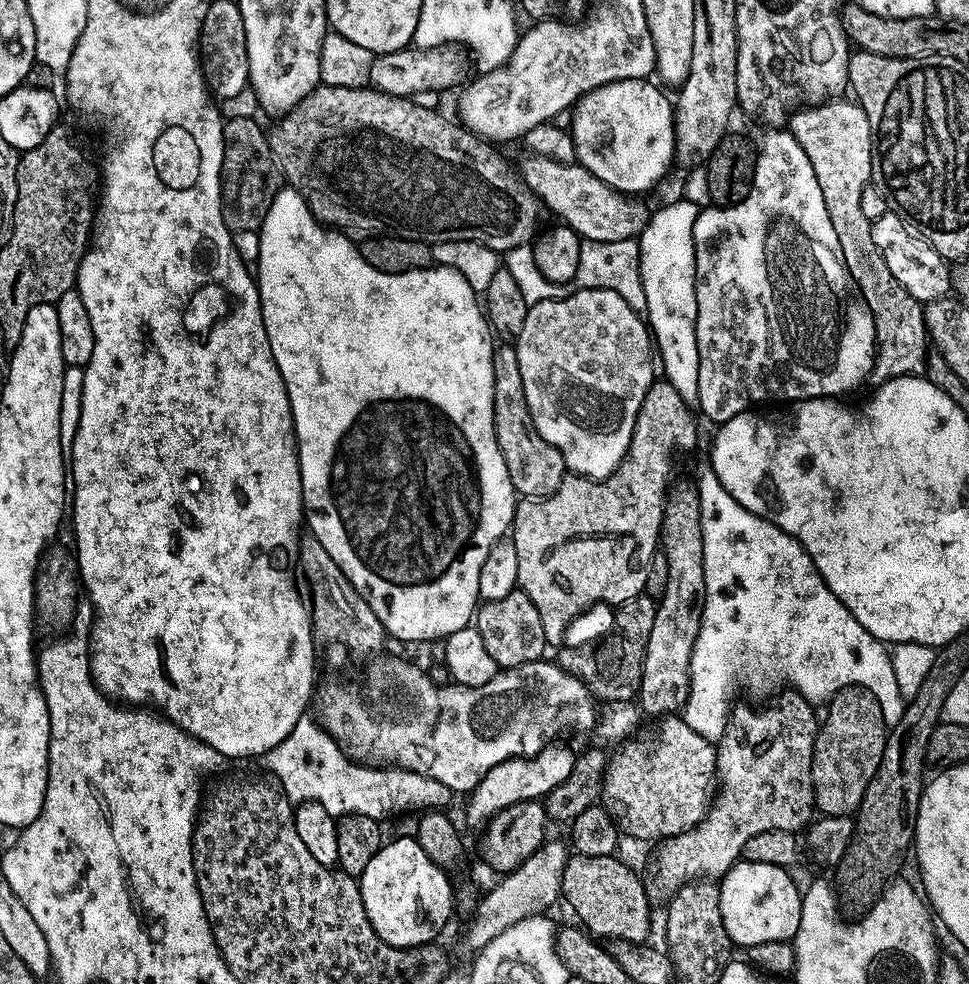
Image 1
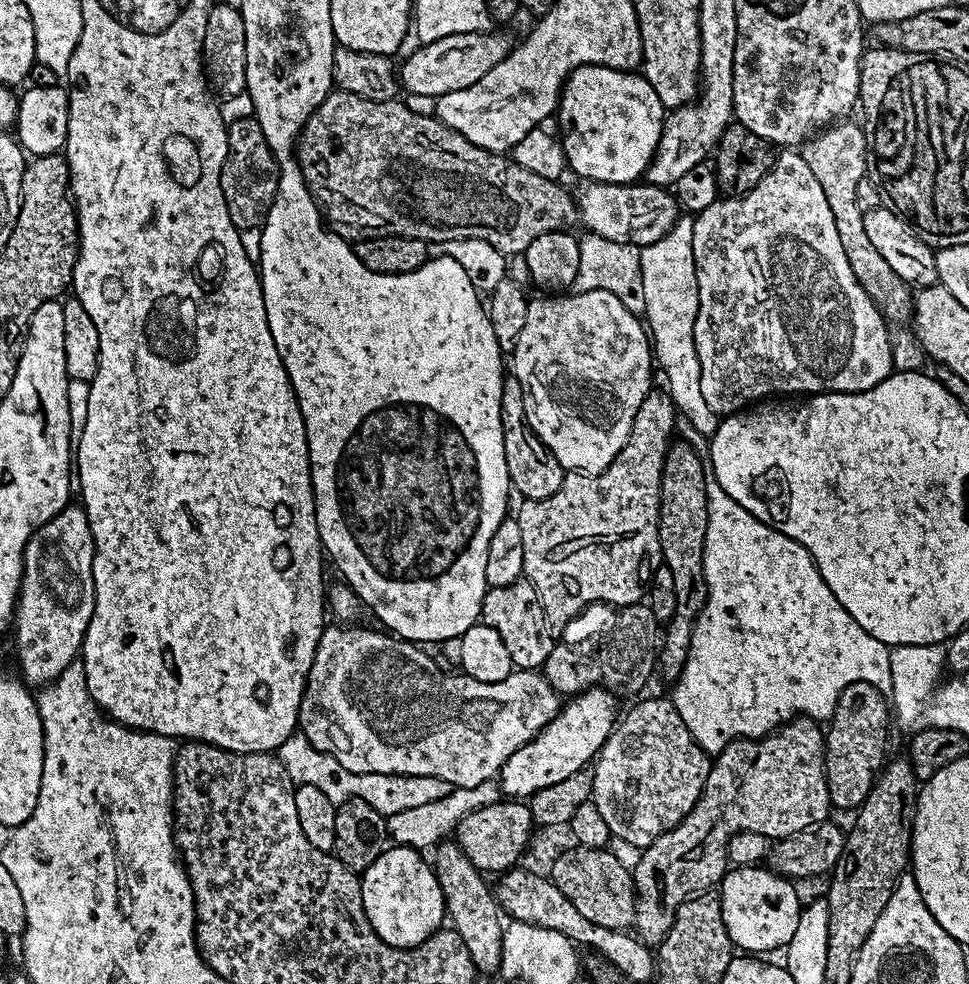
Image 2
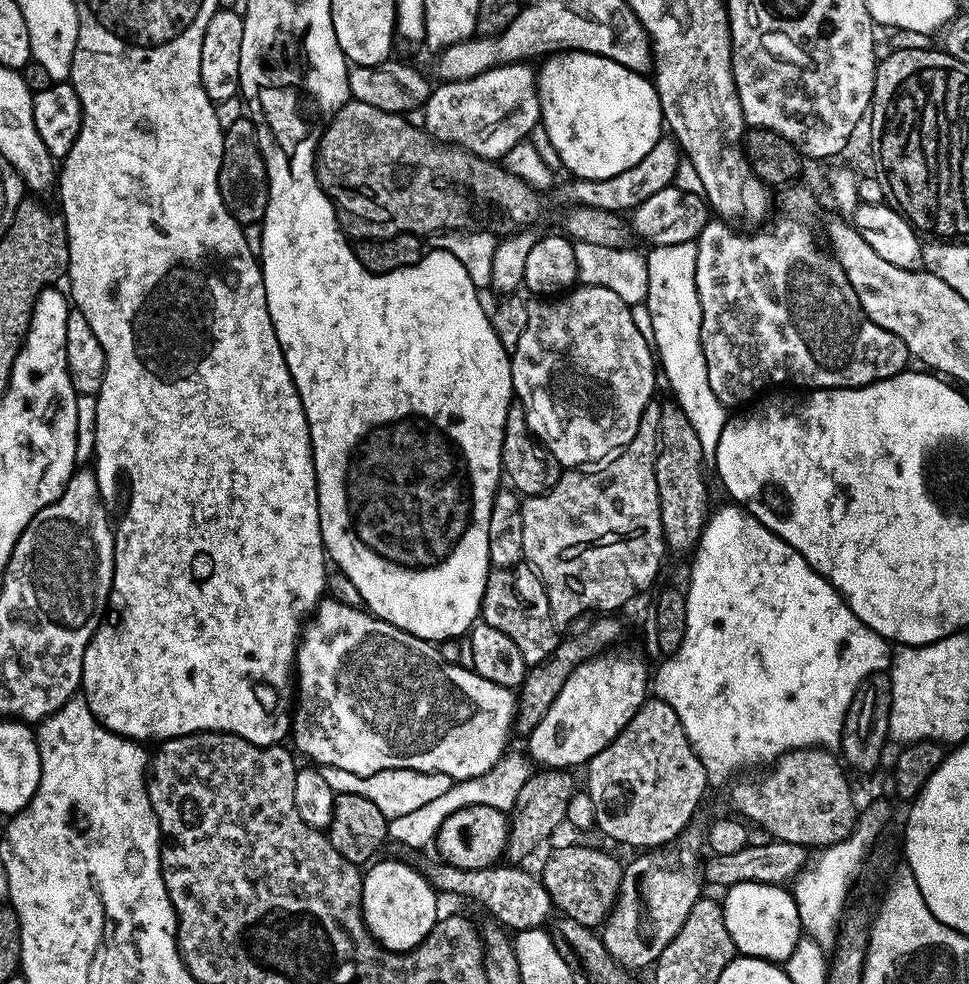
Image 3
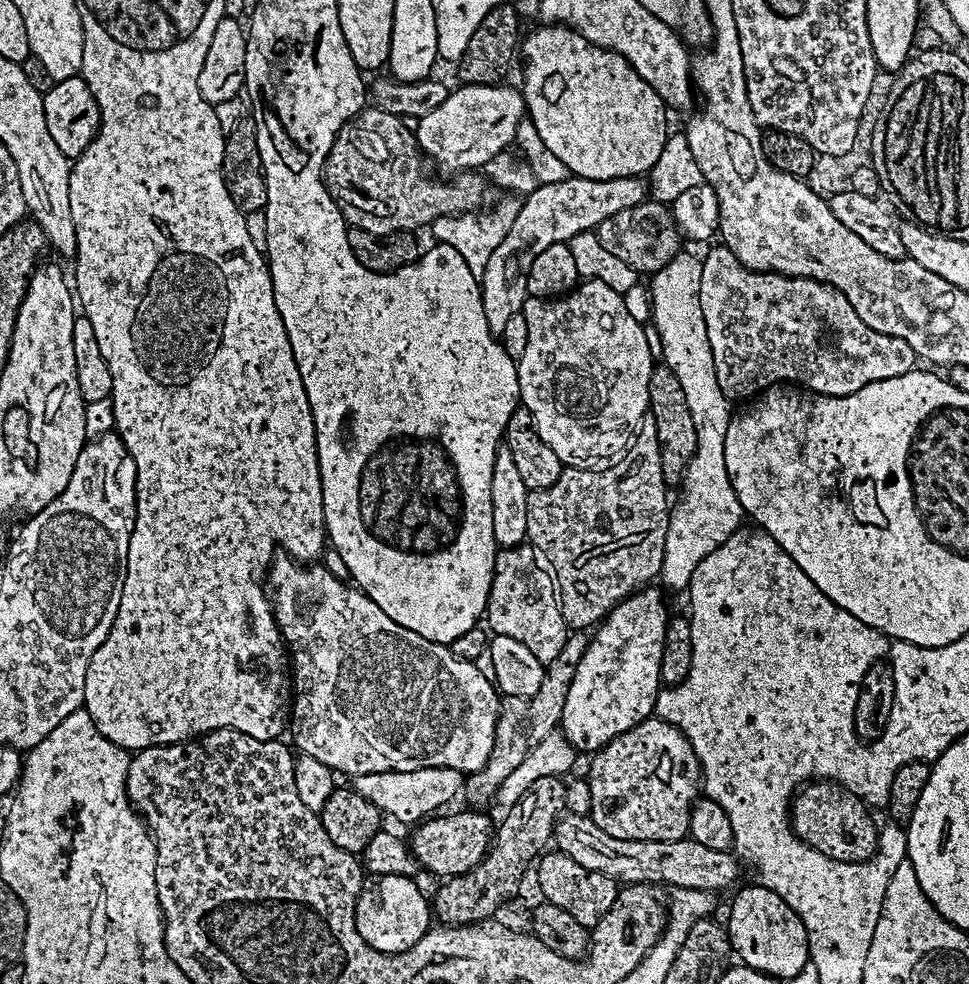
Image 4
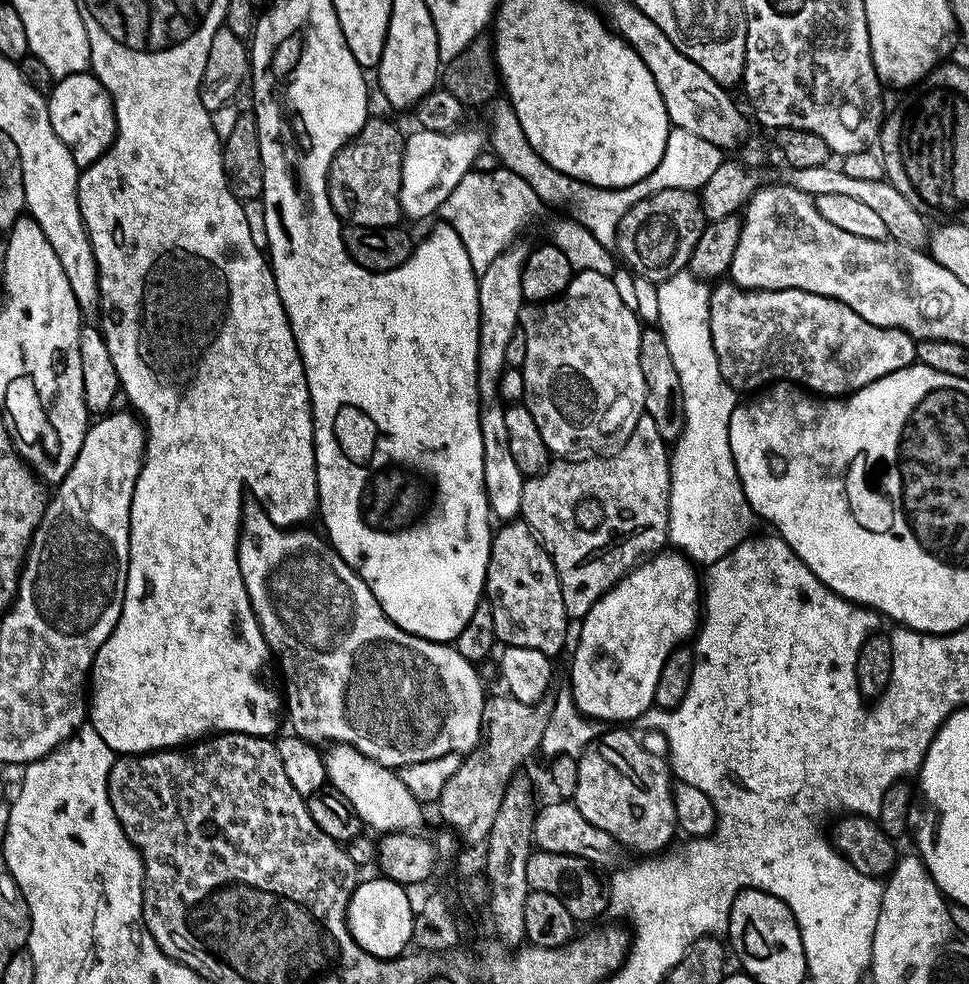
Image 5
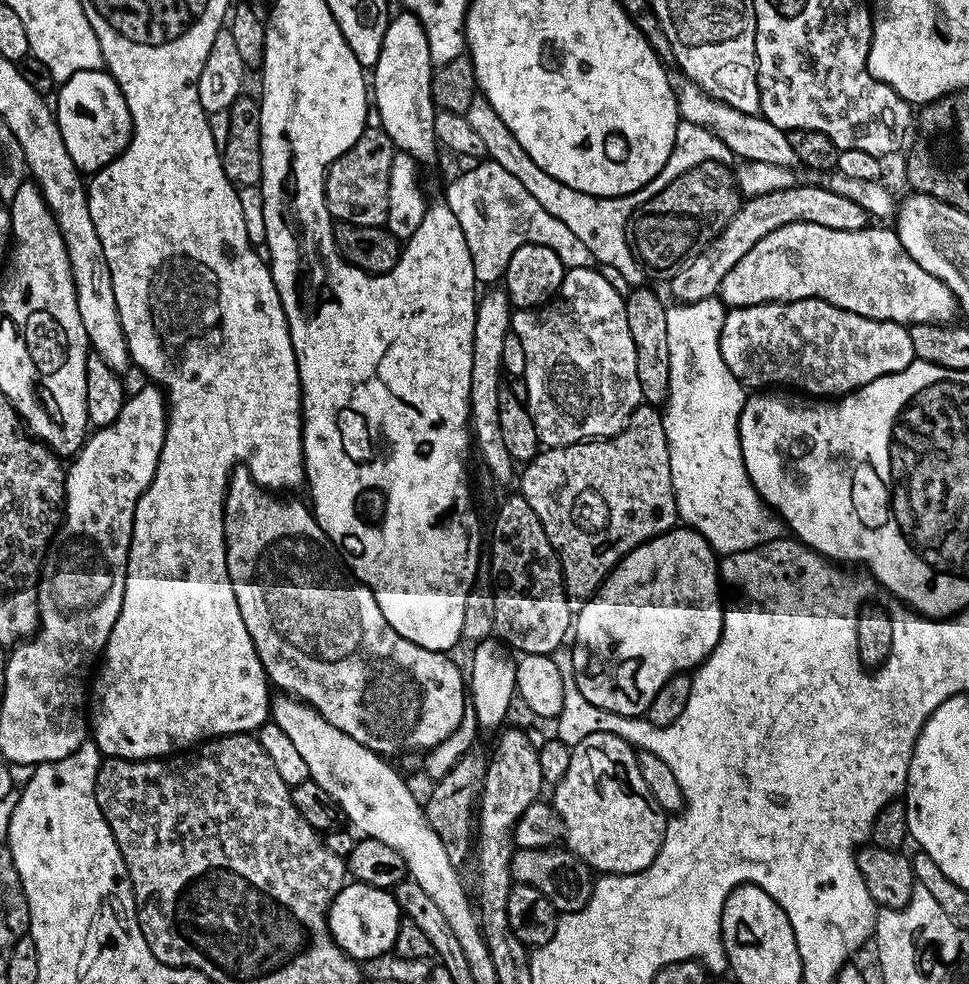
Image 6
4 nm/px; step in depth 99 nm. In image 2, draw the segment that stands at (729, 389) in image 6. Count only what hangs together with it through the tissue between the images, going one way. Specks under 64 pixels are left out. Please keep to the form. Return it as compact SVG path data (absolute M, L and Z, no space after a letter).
M688 214L681 215L672 227L658 242L645 244L640 248L642 262L642 291L646 293L646 328L650 333L651 343L654 345L654 356L664 367L664 376L668 379L667 395L676 404L679 415L692 423L696 432L701 432L704 438L711 437L718 423L717 413L706 406L706 398L702 398L702 382L700 381L700 367L698 354L694 342L694 322L698 314L698 282L696 281L696 267L694 266L694 250L692 249L692 221Z

